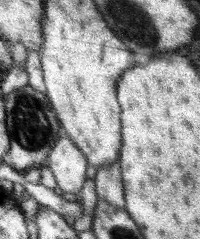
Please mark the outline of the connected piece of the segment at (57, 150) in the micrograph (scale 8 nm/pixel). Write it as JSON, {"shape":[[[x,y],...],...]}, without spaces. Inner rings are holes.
{"shape":[[[67,135],[52,147],[49,169],[55,176],[57,188],[65,193],[79,195],[85,181],[88,161],[76,143]]]}

